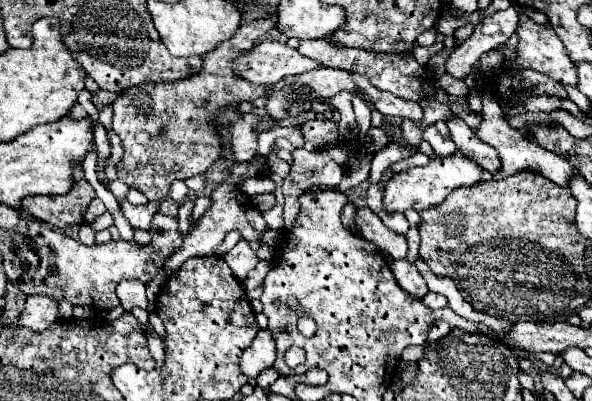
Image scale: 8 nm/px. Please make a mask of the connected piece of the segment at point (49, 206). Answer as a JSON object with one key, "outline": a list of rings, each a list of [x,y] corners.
{"outline":[[[78,163],[74,165],[74,185],[66,195],[26,197],[20,209],[58,229],[72,229],[72,227],[84,225],[84,213],[88,209],[88,203],[94,197],[96,197],[96,191],[84,179],[84,169]]]}

